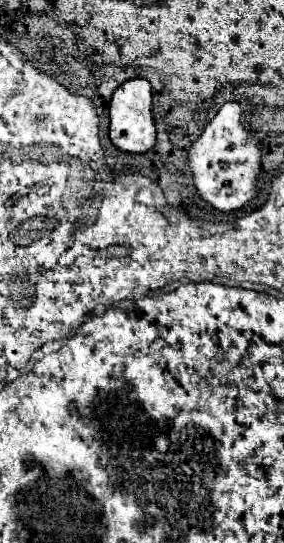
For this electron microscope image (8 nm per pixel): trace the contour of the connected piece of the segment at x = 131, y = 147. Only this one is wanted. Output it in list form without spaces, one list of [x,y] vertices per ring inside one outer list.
[[[130,79],[120,85],[110,101],[110,141],[116,149],[126,153],[146,153],[154,147],[156,127],[152,121],[152,91],[146,79]]]

